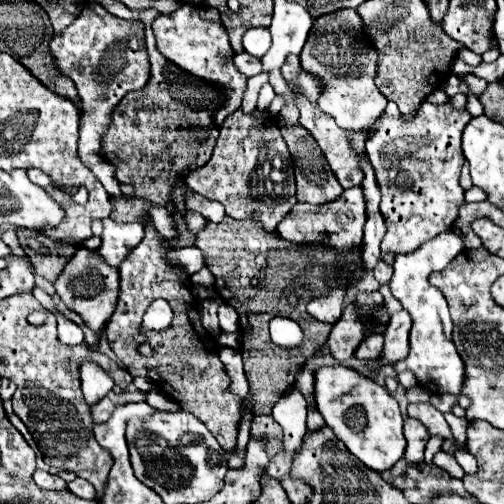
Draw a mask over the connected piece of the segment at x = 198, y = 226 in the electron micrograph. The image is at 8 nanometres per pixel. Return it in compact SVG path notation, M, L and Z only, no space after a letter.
M189 212L189 214L186 214L185 219L187 220L189 230L195 232L195 234L203 230L207 224L207 220L199 213Z

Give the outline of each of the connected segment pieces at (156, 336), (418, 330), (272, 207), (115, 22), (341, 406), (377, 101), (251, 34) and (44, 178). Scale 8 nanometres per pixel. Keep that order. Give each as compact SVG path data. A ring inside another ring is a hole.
M145 224L145 238L141 244L121 262L119 276L121 276L121 292L119 302L115 308L113 318L107 322L107 338L109 346L117 354L117 358L125 364L129 374L145 376L153 380L155 390L171 396L179 406L191 414L195 414L213 436L219 440L221 448L227 452L235 450L237 444L237 426L241 422L241 400L229 392L229 376L217 356L217 346L213 336L203 328L199 316L199 298L193 294L193 286L189 274L183 268L171 264L167 254L175 250L169 242L163 242L149 224ZM157 298L169 302L173 310L173 322L167 330L141 330L141 320L149 304ZM149 344L153 348L151 356L141 356L139 346Z
M453 229L441 232L439 236L435 236L433 240L425 242L421 248L417 248L411 254L403 254L403 256L395 256L393 262L393 278L391 278L391 292L395 298L401 300L403 308L409 310L411 318L413 318L413 328L411 328L411 336L409 336L409 356L405 360L399 360L397 364L393 364L395 372L403 372L403 370L411 370L417 378L417 382L423 388L429 388L433 394L437 394L437 390L441 394L453 394L459 396L461 392L461 384L463 384L463 360L459 358L457 350L452 340L453 321L450 316L449 307L445 296L441 296L441 292L437 288L433 288L427 278L431 272L441 270L461 252L465 246L458 234Z
M237 110L225 118L211 160L187 174L187 186L209 200L221 202L227 216L253 218L259 220L265 230L275 232L275 226L297 202L293 160L275 116L267 110L255 110L253 114Z
M91 2L83 8L77 20L51 40L51 54L55 56L57 68L69 76L79 92L83 114L79 130L79 158L93 170L93 174L103 184L111 196L121 195L120 182L115 176L113 164L101 156L101 136L109 130L113 108L119 100L131 92L145 86L149 80L149 54L145 48L145 24L141 20L123 20L109 14L101 4Z
M319 366L315 370L315 402L325 418L325 424L335 432L347 450L375 472L385 472L403 458L406 440L397 400L379 386L371 376L365 376L349 366Z
M343 8L317 18L299 58L303 70L321 84L321 96L317 98L317 106L325 114L333 116L341 128L353 130L353 148L357 152L365 152L365 132L375 122L375 118L383 114L389 100L381 96L379 88L375 86L379 52L373 48L373 44L369 44L369 38L363 32L357 36L349 30L363 30L361 16L357 16L357 12L351 8Z
M251 28L243 36L243 48L249 54L255 54L259 58L269 50L269 46L271 46L271 36L269 36L267 28Z
M31 168L31 170L27 170L27 176L29 176L29 180L31 180L33 184L37 184L37 186L41 186L41 188L47 188L47 186L51 184L51 178L49 178L45 172L41 172L41 170Z

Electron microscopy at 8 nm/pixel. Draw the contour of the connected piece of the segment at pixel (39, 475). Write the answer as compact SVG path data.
M35 470L35 482L37 482L41 488L45 488L45 490L61 490L61 488L67 486L67 484L63 482L63 478L53 476L53 474L45 472L45 470Z

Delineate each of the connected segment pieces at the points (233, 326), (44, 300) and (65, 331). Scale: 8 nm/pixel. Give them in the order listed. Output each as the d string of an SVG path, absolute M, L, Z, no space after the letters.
M229 304L219 306L219 326L221 326L221 332L237 332L239 330L239 314Z
M35 286L33 288L33 292L31 292L33 296L35 296L35 300L45 308L45 310L49 310L49 312L57 312L57 304L55 304L55 300L53 300L53 296L49 296L43 288L39 288L39 286Z
M57 314L57 330L59 330L59 340L63 344L69 344L69 346L81 344L85 338L83 330L75 322L67 320L63 314Z

